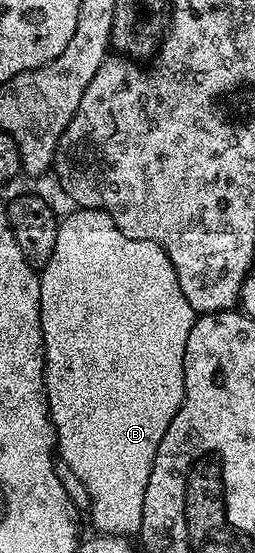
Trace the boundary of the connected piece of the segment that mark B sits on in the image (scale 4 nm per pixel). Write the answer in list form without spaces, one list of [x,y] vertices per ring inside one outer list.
[[[76,208],[68,217],[60,220],[54,254],[50,254],[50,262],[43,265],[39,277],[40,325],[44,335],[44,392],[48,396],[48,412],[52,416],[52,425],[56,431],[59,459],[64,460],[66,466],[70,466],[70,470],[78,474],[82,486],[86,486],[92,499],[90,515],[97,533],[109,536],[139,533],[146,482],[154,466],[154,454],[158,454],[162,434],[166,434],[174,414],[178,414],[180,403],[184,401],[186,338],[190,338],[190,330],[196,325],[198,314],[192,309],[190,302],[186,302],[186,294],[182,294],[182,286],[178,286],[178,274],[164,247],[152,240],[131,240],[127,234],[116,229],[110,214],[101,212],[99,208]]]

